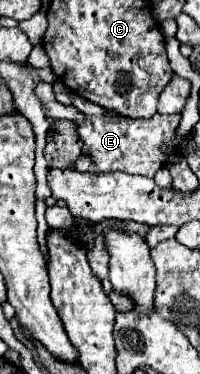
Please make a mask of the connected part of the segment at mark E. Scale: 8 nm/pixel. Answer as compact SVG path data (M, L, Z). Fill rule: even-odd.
M85 115L83 121L75 121L77 135L83 141L81 155L73 165L81 173L105 173L105 171L123 171L129 175L153 177L165 163L167 153L161 151L161 145L169 145L169 153L175 153L183 143L175 135L181 121L177 115L153 115L151 119L111 119L111 117L91 117Z

